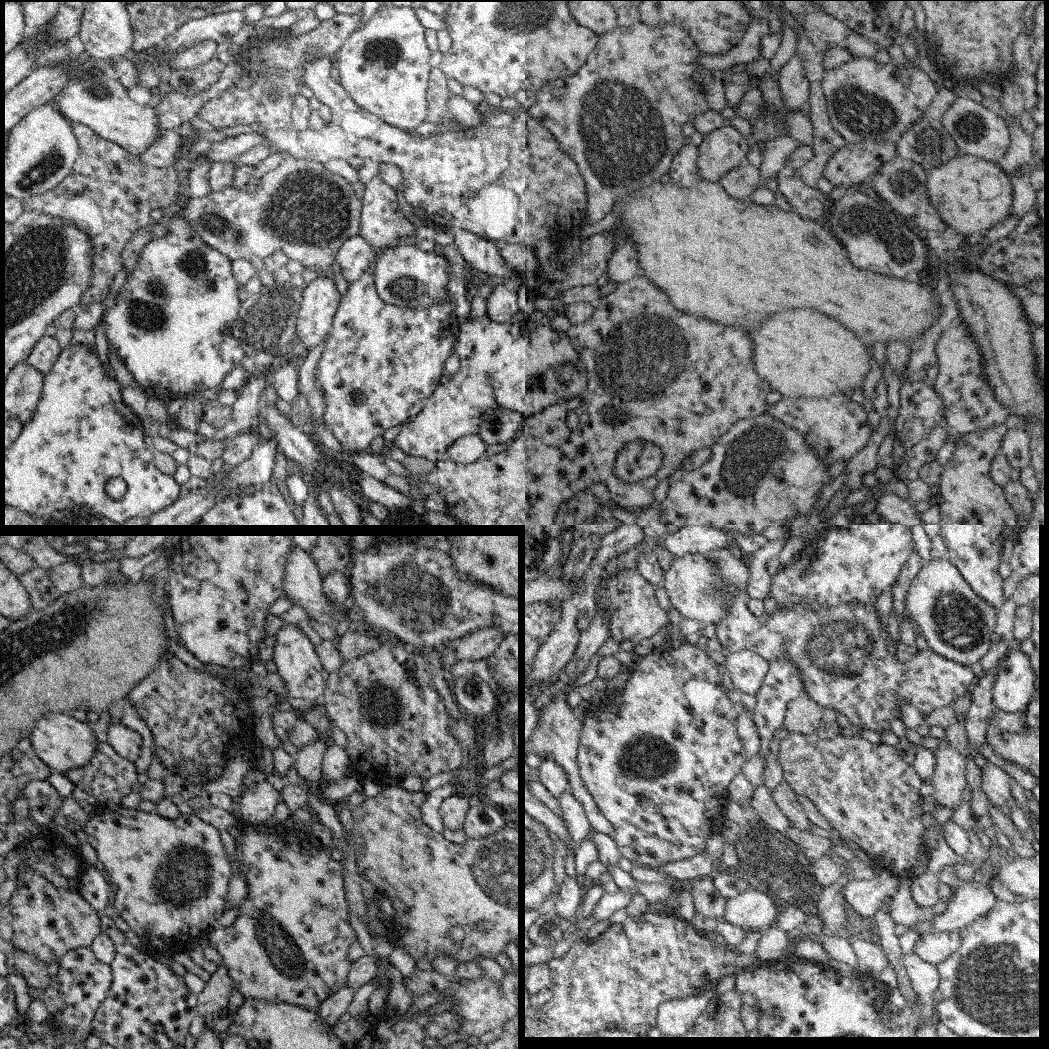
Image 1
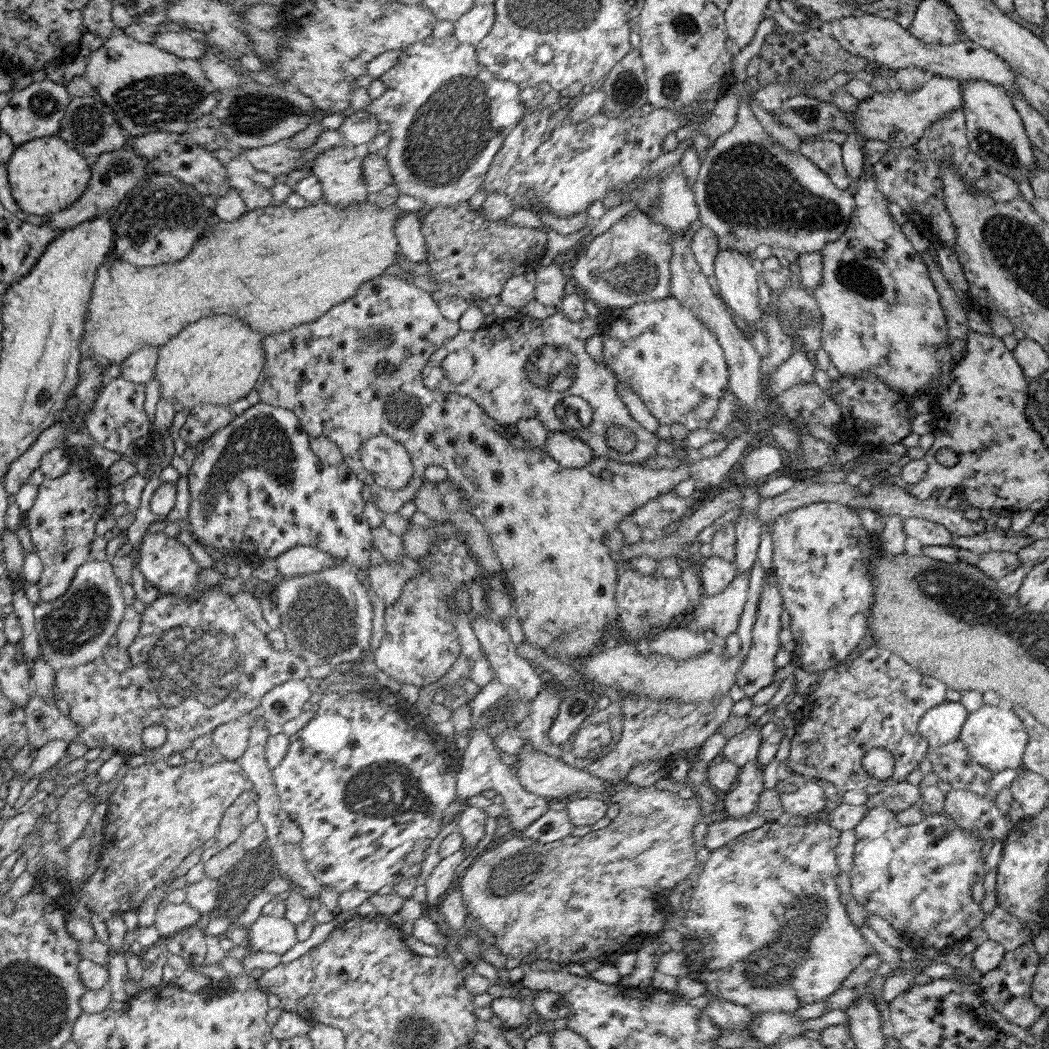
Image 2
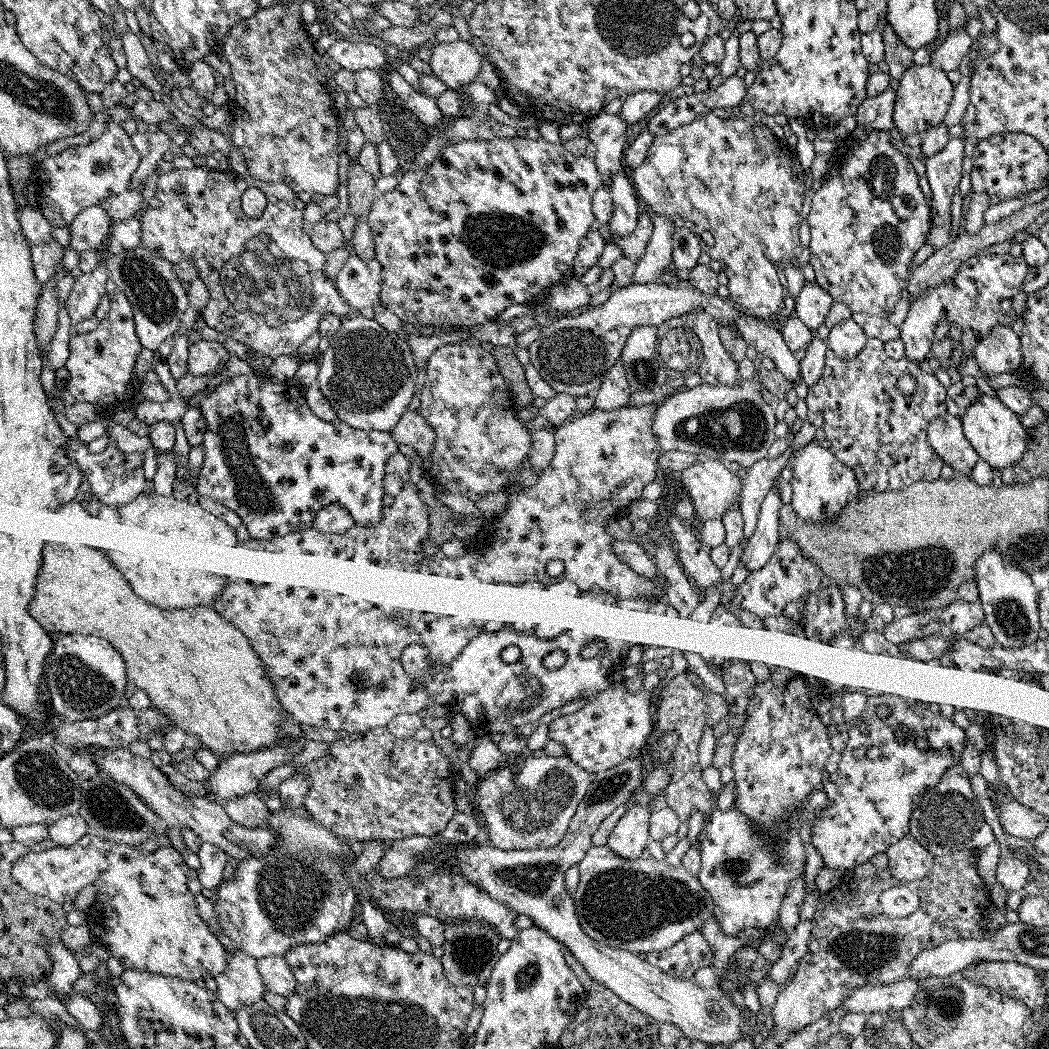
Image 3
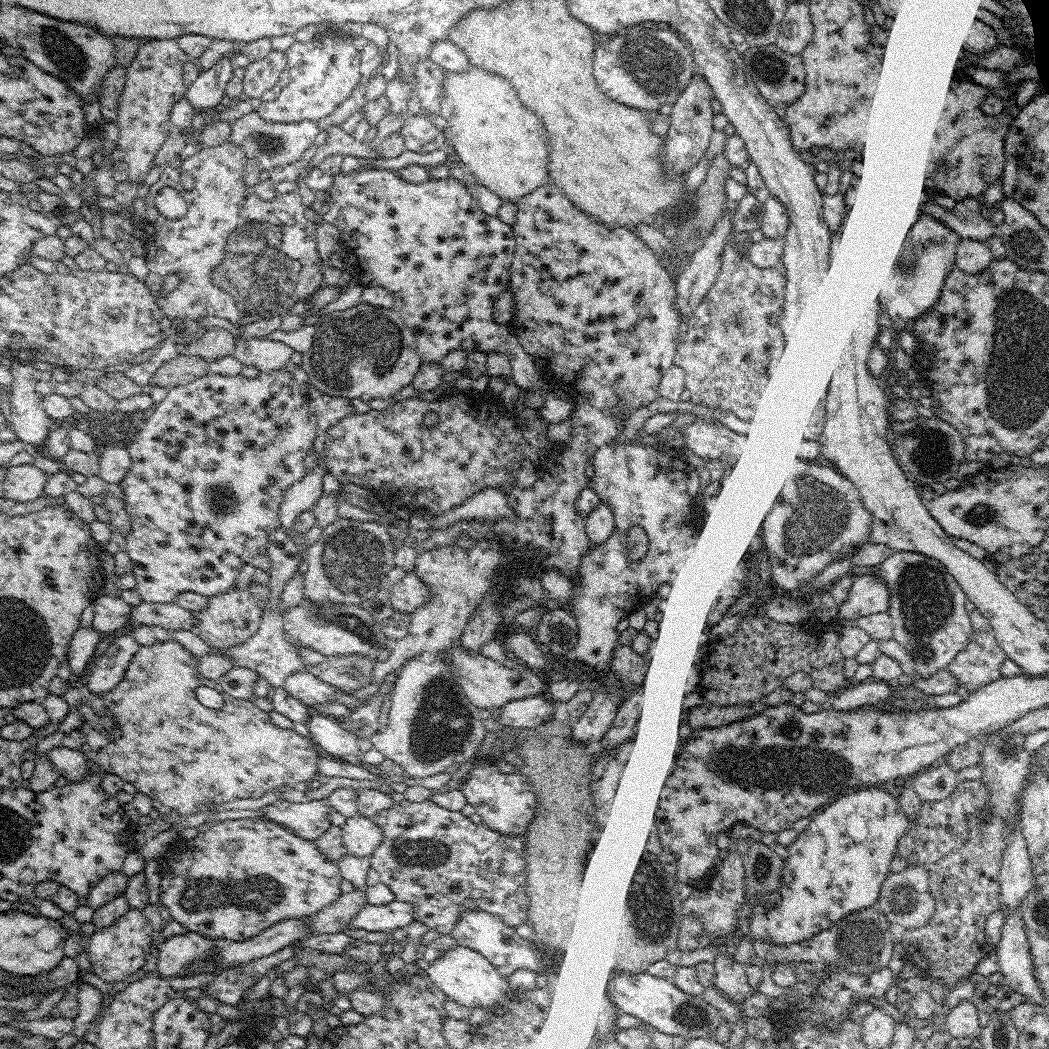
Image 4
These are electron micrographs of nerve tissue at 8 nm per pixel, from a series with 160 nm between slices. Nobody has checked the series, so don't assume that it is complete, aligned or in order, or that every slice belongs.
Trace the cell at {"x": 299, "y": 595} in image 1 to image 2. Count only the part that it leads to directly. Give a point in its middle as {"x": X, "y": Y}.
{"x": 719, "y": 615}

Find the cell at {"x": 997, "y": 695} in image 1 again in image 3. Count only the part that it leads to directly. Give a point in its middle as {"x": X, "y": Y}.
{"x": 87, "y": 230}

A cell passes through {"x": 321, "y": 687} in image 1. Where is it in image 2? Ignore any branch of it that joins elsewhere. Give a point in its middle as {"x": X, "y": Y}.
{"x": 757, "y": 671}

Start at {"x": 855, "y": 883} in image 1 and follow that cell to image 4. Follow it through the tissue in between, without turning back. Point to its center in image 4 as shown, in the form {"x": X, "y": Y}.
{"x": 30, "y": 423}

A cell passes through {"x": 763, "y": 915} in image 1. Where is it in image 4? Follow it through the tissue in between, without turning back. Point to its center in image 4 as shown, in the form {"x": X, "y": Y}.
{"x": 24, "y": 483}

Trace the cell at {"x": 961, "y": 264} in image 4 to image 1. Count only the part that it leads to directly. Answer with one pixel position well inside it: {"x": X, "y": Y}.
{"x": 589, "y": 12}

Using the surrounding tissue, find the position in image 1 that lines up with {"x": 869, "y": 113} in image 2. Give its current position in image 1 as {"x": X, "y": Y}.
{"x": 177, "y": 127}

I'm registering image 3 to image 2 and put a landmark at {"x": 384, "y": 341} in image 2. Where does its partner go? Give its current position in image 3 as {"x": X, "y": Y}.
{"x": 349, "y": 671}

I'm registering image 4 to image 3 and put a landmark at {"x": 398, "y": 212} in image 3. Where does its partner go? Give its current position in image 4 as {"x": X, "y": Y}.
{"x": 189, "y": 409}

